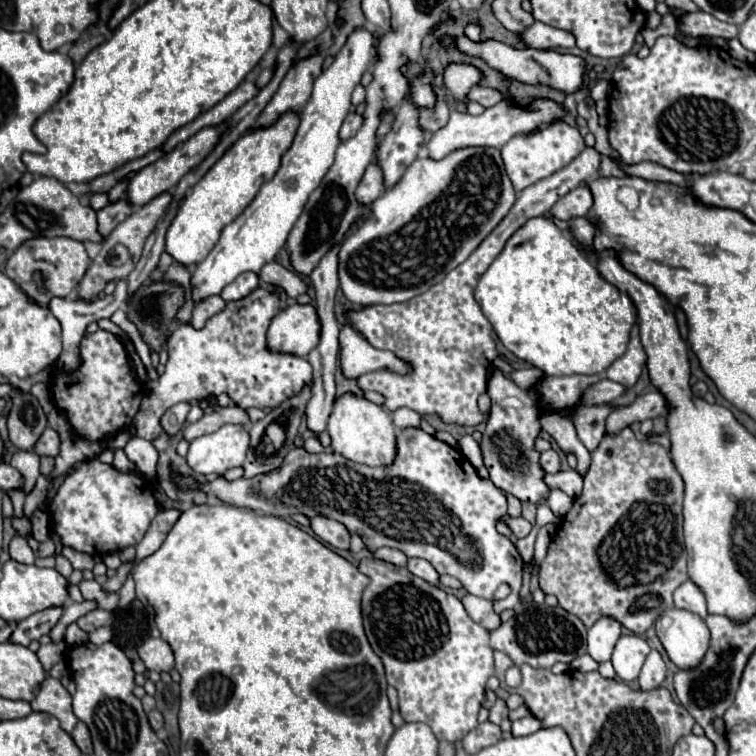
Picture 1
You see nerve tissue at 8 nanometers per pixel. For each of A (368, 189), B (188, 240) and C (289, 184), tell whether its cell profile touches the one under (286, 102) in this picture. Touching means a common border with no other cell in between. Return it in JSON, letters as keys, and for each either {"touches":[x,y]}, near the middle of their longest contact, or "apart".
{"A":"apart","B":{"touches":[275,120]},"C":{"touches":[311,90]}}

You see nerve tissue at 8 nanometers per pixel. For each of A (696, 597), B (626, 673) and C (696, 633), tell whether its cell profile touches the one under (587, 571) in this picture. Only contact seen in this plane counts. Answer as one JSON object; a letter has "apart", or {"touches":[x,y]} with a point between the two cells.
{"A":{"touches":[675,590]},"B":{"touches":[635,633]},"C":{"touches":[660,615]}}

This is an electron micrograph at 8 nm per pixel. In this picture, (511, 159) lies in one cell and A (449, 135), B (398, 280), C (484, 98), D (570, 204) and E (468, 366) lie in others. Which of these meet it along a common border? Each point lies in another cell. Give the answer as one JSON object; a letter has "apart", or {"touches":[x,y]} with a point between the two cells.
{"A":{"touches":[513,136]},"B":{"touches":[507,172]},"C":"apart","D":"apart","E":{"touches":[552,173]}}

